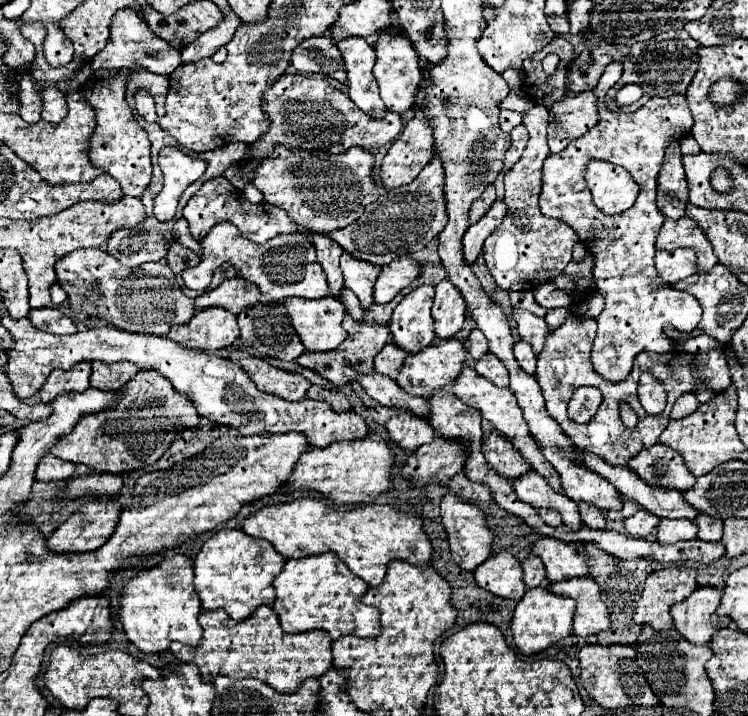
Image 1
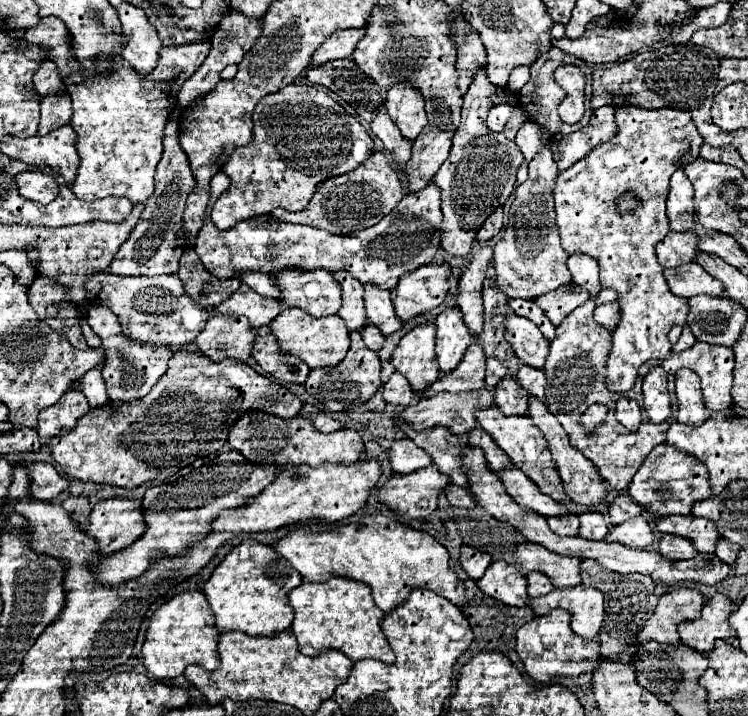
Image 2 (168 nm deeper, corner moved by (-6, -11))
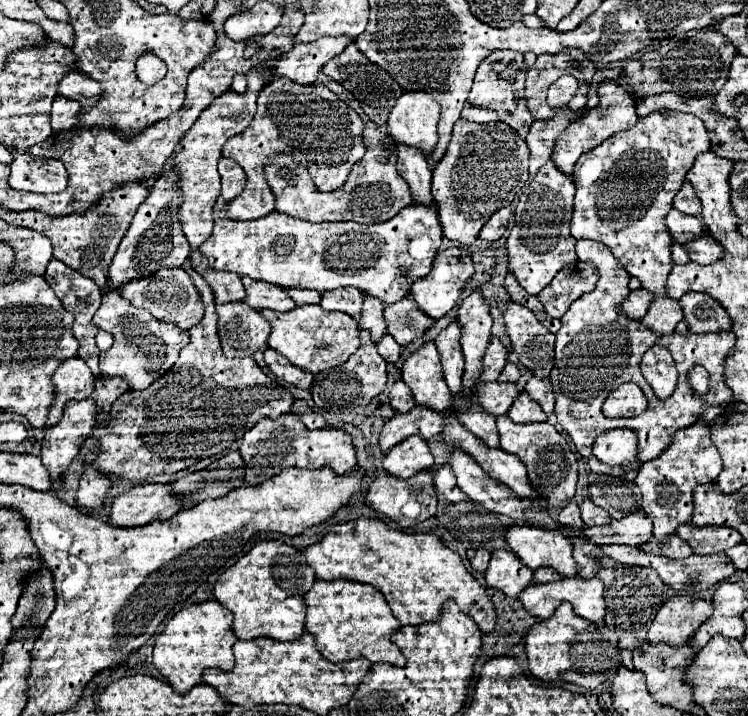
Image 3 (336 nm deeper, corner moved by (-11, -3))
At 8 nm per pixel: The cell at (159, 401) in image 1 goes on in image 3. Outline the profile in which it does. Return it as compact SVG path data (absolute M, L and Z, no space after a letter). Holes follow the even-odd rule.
M186 261L184 269L188 271L188 275L192 277L196 289L202 295L204 307L206 307L204 319L188 331L190 333L190 343L180 351L178 361L174 363L174 367L170 371L166 371L148 389L144 389L144 391L132 391L130 389L124 395L120 395L112 403L108 425L102 425L102 439L90 435L82 443L80 455L84 457L88 453L94 453L96 457L94 457L92 465L100 473L116 475L116 477L128 479L128 481L146 481L152 475L176 473L176 471L188 469L198 459L220 455L222 451L226 451L234 441L242 439L244 431L248 427L252 427L258 419L278 417L282 413L288 413L292 403L294 403L294 395L286 387L274 383L266 373L262 373L262 369L258 367L258 363L254 359L250 359L250 357L246 357L246 359L228 359L228 357L222 355L218 333L216 333L214 295L212 295L210 287L202 281L202 277L192 269L190 261Z

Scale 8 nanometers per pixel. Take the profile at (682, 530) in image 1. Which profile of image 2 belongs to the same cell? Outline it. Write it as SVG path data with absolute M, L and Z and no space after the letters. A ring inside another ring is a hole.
M663 535L659 543L659 553L669 561L683 561L693 559L697 555L695 547L689 539L681 539L677 535Z

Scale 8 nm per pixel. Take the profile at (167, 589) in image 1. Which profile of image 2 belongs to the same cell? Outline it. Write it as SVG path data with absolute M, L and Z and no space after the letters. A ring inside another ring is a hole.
M185 591L163 603L151 617L151 627L147 629L147 639L143 645L145 669L157 679L175 679L187 665L201 665L215 671L219 667L217 641L219 631L215 627L215 615L205 595L199 591Z

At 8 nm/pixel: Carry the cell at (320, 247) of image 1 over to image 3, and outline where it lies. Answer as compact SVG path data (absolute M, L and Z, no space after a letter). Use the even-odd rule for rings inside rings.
M364 293L364 305L362 305L362 315L358 319L358 327L370 331L374 341L380 339L380 335L386 333L386 323L384 323L384 317L382 317L384 307L386 307L384 301Z

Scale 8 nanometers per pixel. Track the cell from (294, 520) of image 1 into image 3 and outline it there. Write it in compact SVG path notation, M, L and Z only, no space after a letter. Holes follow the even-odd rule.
M360 517L340 523L336 531L326 533L314 545L308 545L304 555L318 579L350 579L380 589L394 617L404 625L436 619L442 603L454 599L458 607L478 623L482 633L494 631L496 613L484 587L480 587L480 583L464 569L460 555L448 549L434 533L398 531L390 529L380 519Z

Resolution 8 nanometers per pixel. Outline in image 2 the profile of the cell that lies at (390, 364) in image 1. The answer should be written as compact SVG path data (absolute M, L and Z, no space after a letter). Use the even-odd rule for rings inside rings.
M397 371L389 377L389 381L383 385L383 399L389 405L401 405L407 407L413 403L413 391L411 385L407 383L407 379L403 375L399 375Z

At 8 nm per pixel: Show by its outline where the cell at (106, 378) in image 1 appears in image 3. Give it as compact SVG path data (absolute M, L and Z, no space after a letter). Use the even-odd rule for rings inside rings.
M114 289L102 293L102 305L94 315L94 325L114 337L114 345L100 353L100 371L106 377L124 379L130 389L146 389L160 379L174 363L180 349L188 343L188 333L170 323L152 319L150 311L136 309L124 301Z

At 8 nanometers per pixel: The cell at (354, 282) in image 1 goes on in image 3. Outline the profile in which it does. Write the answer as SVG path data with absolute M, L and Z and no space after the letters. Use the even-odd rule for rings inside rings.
M408 297L400 299L398 303L386 305L384 319L386 319L386 331L400 345L408 345L410 341L418 339L434 323L428 315L420 313L416 303Z

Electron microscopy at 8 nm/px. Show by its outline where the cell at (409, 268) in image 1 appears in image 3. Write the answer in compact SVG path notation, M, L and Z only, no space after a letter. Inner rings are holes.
M450 247L450 249L444 249L436 255L434 259L434 265L432 265L432 271L426 275L426 277L420 277L412 283L410 287L410 295L412 299L418 303L418 309L426 315L430 315L432 319L440 319L442 315L446 315L456 303L458 303L458 297L460 297L460 291L464 287L464 283L468 281L468 277L474 273L472 269L472 259L468 255L466 249L460 249L460 247Z

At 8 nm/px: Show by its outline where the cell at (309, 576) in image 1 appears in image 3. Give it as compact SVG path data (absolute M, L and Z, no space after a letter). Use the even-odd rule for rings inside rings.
M320 581L304 595L306 603L306 631L316 637L318 651L332 663L366 657L372 663L404 665L404 655L392 645L392 631L400 627L394 619L384 595L372 585L358 581Z

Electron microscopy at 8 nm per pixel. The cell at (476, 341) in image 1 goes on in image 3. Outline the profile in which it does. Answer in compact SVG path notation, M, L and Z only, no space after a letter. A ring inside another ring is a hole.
M508 361L506 367L502 369L498 381L500 381L500 383L506 383L506 381L514 381L514 383L516 383L518 379L520 379L520 369L518 369L518 365L512 363L512 361Z

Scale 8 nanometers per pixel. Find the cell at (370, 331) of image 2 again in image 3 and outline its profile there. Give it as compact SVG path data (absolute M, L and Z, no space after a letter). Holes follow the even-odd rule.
M384 335L384 337L376 343L376 347L378 347L378 353L380 353L386 361L390 361L390 363L396 363L398 357L400 357L400 351L402 351L402 347L392 339L392 335Z

